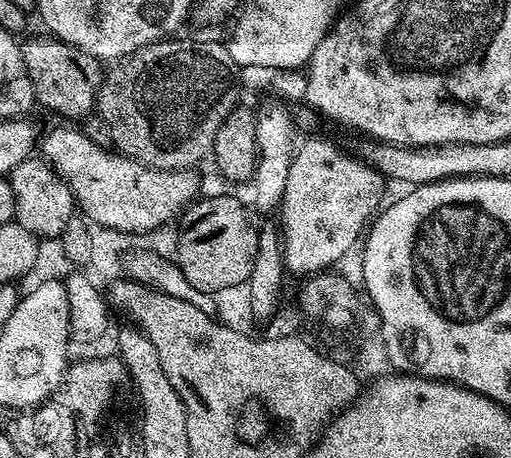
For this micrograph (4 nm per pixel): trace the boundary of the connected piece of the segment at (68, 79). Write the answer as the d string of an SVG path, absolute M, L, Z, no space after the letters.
M42 36L31 37L23 45L22 72L33 83L36 102L63 117L86 118L95 109L104 66L98 57L81 51L81 47L73 47L59 37Z

